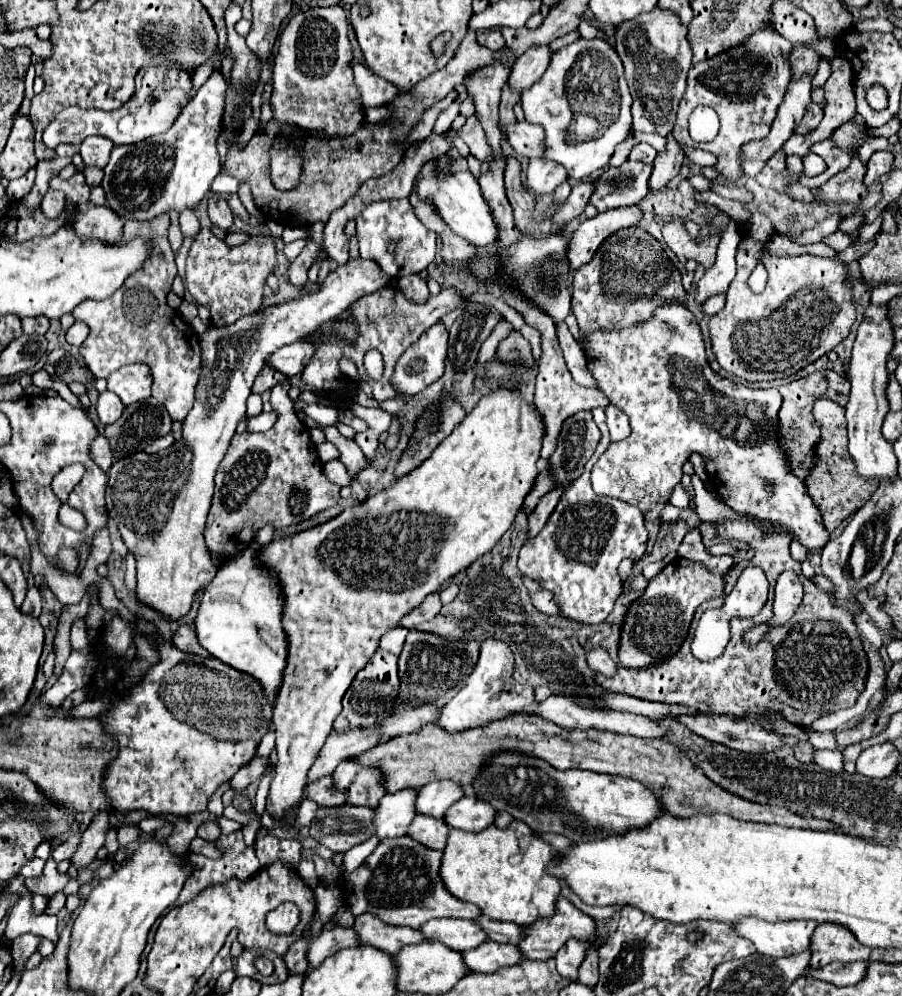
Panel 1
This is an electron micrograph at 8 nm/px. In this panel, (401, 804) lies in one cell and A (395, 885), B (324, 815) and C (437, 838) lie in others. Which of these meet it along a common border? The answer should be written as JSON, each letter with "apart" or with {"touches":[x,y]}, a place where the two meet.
{"A":{"touches":[393,837]},"B":{"touches":[371,823]},"C":{"touches":[409,823]}}

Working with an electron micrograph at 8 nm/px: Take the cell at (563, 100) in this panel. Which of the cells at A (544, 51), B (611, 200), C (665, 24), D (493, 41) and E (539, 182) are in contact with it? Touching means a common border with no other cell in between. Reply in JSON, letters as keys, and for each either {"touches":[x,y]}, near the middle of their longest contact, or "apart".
{"A":{"touches":[540,76]},"B":{"touches":[599,171]},"C":{"touches":[626,83]},"D":"apart","E":{"touches":[558,163]}}

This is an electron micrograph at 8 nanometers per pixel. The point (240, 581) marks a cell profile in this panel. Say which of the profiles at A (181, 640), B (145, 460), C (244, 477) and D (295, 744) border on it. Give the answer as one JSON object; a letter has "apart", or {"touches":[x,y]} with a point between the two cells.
{"A":{"touches":[199,641]},"B":{"touches":[213,577]},"C":{"touches":[233,558]},"D":{"touches":[281,620]}}

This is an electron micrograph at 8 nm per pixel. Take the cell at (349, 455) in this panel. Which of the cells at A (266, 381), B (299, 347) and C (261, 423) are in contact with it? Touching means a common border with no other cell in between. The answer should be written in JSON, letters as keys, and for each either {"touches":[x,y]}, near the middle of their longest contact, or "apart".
{"A":"apart","B":"apart","C":"apart"}

